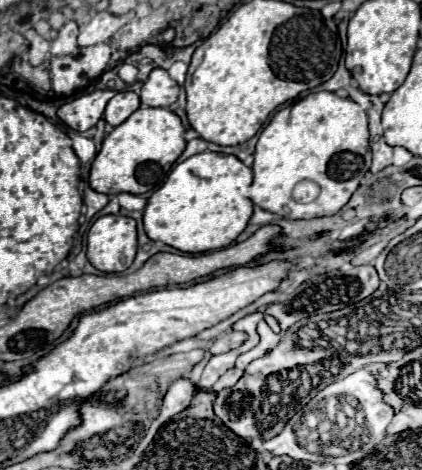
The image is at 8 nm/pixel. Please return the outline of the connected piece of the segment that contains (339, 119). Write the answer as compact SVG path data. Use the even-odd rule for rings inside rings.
M318 91L294 101L292 105L280 109L260 133L254 153L254 165L252 165L254 183L250 185L250 199L254 201L254 205L262 207L264 211L288 219L314 219L314 217L338 213L348 203L352 193L358 189L360 179L370 171L372 157L370 157L368 139L370 133L368 133L366 111L362 111L360 105L356 105L352 99L342 99L330 91ZM304 179L318 183L322 191L314 193L314 197L292 199L292 189L296 187L296 183Z

